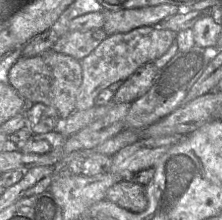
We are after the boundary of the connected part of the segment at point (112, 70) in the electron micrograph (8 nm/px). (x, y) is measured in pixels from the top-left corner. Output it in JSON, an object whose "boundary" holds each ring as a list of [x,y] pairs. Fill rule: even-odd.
{"boundary":[[[144,26],[127,33],[108,35],[89,55],[80,60],[82,82],[76,95],[75,110],[95,106],[95,97],[110,85],[125,81],[140,66],[162,56],[175,40],[175,32],[155,26]]]}

